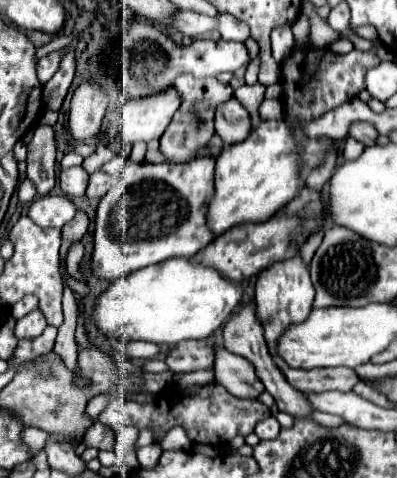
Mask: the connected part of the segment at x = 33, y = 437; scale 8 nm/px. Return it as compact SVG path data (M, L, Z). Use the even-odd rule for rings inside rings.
M28 427L28 429L24 431L24 441L26 441L26 445L32 449L34 455L44 447L46 437L48 437L48 433L46 433L46 431L40 431L38 427Z

